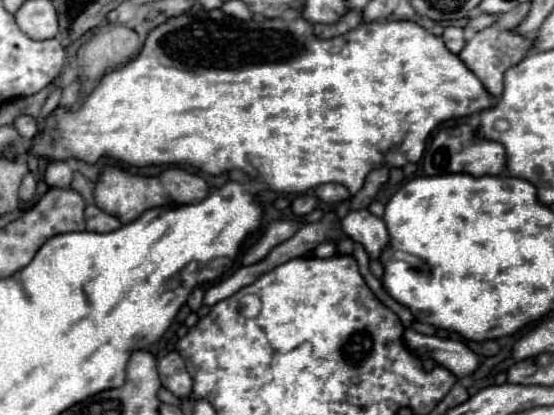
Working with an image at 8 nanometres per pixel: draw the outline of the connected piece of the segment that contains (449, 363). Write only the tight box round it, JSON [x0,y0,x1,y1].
[404,329,480,377]

